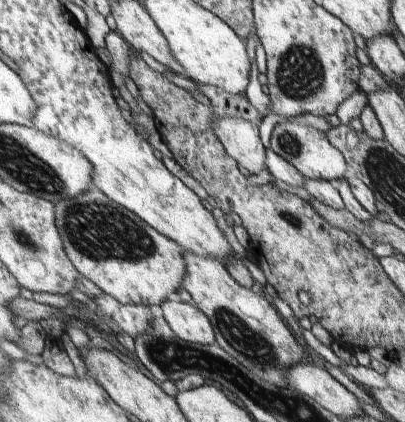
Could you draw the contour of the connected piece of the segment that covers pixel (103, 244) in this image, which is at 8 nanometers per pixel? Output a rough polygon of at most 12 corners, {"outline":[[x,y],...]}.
{"outline":[[99,188],[57,203],[68,257],[122,304],[157,309],[184,249]]}

